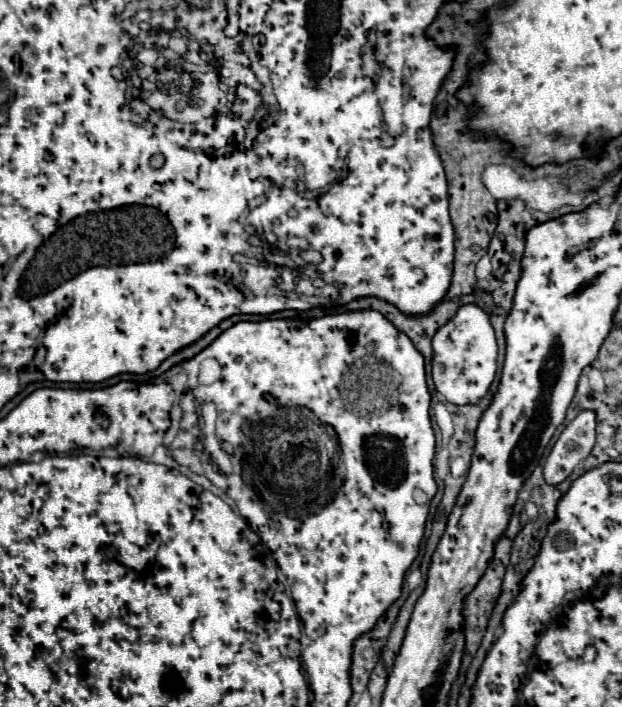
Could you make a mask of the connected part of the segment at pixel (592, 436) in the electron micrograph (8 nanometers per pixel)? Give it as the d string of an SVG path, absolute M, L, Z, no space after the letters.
M583 410L559 436L549 458L543 466L545 482L551 486L561 484L573 468L589 456L596 443L595 412Z

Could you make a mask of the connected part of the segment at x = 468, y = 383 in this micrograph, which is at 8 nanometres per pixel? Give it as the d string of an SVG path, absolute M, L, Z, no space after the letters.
M475 304L461 306L459 312L433 336L433 382L449 402L465 406L477 404L487 392L497 372L497 342L489 316Z

